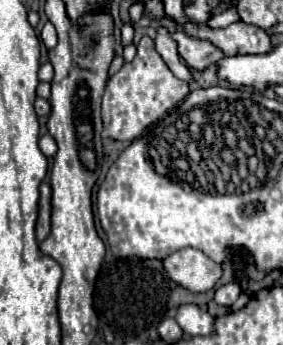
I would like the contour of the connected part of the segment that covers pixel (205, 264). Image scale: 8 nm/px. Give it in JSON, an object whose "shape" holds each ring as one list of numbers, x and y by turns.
{"shape":[[183,248,163,260,163,266,179,286,193,292,211,290,223,274,221,264,213,262,197,248]]}

